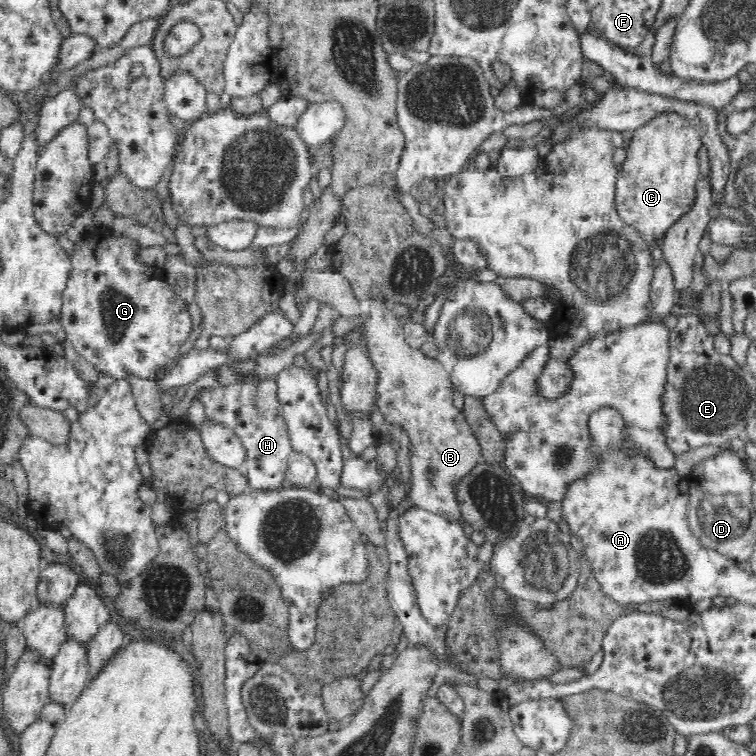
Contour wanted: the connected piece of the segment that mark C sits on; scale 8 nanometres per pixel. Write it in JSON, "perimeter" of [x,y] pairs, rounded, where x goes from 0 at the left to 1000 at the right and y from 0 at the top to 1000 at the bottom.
{"perimeter":[[[876,149],[866,153],[860,161],[837,173],[836,183],[827,190],[829,209],[816,230],[813,269],[821,290],[839,299],[857,324],[864,325],[869,317],[877,317],[881,304],[913,278],[913,270],[918,270],[918,246],[926,233],[922,202],[927,193],[923,171],[918,171],[910,157],[897,149]]]}

